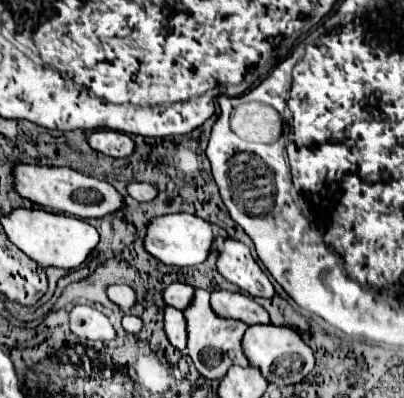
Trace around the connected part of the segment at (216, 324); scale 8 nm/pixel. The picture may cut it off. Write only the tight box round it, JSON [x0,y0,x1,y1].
[183,289,247,379]

